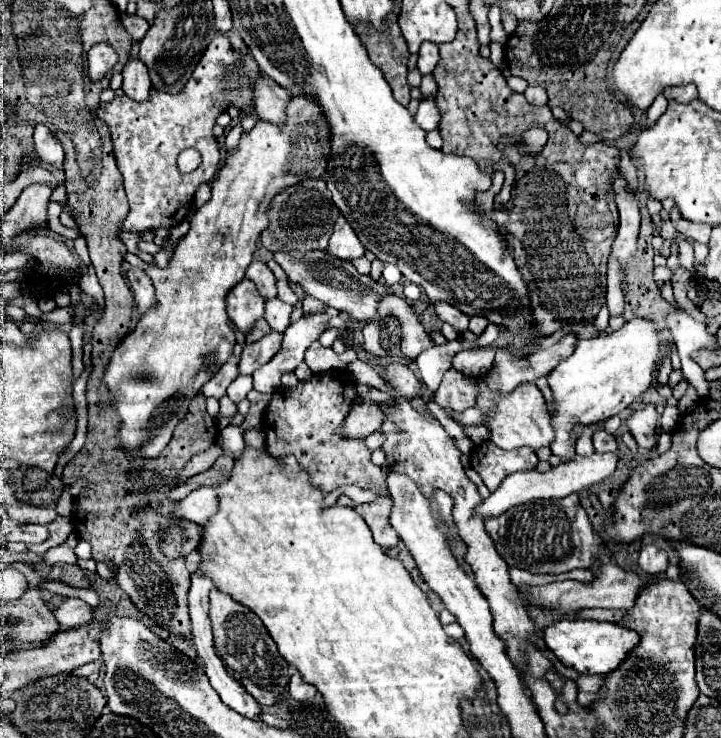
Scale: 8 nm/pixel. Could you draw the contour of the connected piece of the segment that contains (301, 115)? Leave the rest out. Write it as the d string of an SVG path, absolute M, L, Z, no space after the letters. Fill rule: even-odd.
M292 95L286 107L286 123L282 127L260 119L252 127L252 131L244 133L240 137L240 143L228 153L226 165L212 181L212 197L190 217L190 231L178 241L170 263L164 269L146 269L156 287L156 307L154 311L148 311L136 323L136 329L126 335L126 339L116 347L104 375L106 385L116 397L114 409L122 417L118 437L122 439L122 447L128 453L158 457L162 449L170 443L172 431L178 421L184 419L196 391L232 355L232 347L236 341L224 307L226 295L238 281L244 279L244 273L252 263L256 241L260 233L268 227L266 211L272 205L272 197L276 193L282 193L282 189L300 183L302 179L322 177L326 173L328 157L330 127L326 127L326 119L322 119L322 107L318 107L318 103L310 103L310 99L302 99L302 95ZM138 371L148 375L136 379Z

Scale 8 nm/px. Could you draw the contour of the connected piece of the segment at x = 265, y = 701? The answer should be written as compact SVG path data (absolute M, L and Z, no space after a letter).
M218 589L210 591L210 619L214 631L214 647L222 657L224 665L240 675L242 687L262 705L272 707L282 701L282 693L290 683L288 663L278 655L278 647L266 631L264 623L248 607L230 599Z

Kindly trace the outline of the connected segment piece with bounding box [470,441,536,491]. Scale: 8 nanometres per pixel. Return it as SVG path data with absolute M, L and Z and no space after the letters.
M484 441L470 451L470 467L482 477L490 491L496 491L506 479L516 471L528 471L536 467L536 453L530 447L520 447L514 451L504 451L492 441Z

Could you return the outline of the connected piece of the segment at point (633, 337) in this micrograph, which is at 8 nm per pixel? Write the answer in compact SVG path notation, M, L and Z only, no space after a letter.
M638 317L610 335L582 339L572 357L564 359L548 375L548 385L552 389L552 407L548 407L548 413L556 433L554 441L550 443L552 453L570 459L576 443L576 433L572 431L574 425L606 421L618 415L622 409L634 405L652 383L654 369L668 353L670 349L660 347L658 343L654 321Z

